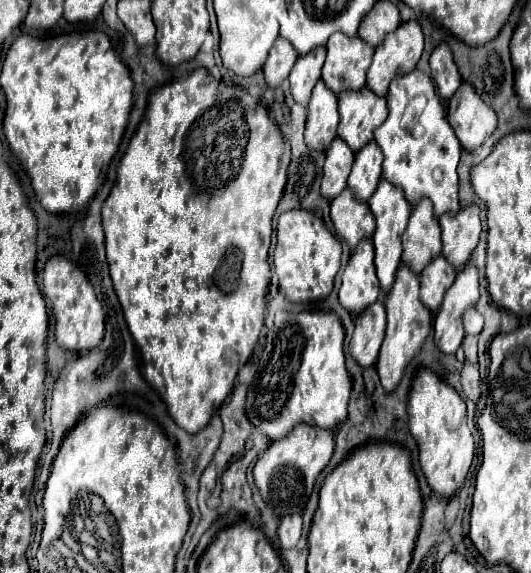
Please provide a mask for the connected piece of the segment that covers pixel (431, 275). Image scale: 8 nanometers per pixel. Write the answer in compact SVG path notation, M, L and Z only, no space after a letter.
M444 256L434 258L420 278L420 300L430 312L438 312L444 292L454 284L456 270L446 262Z

